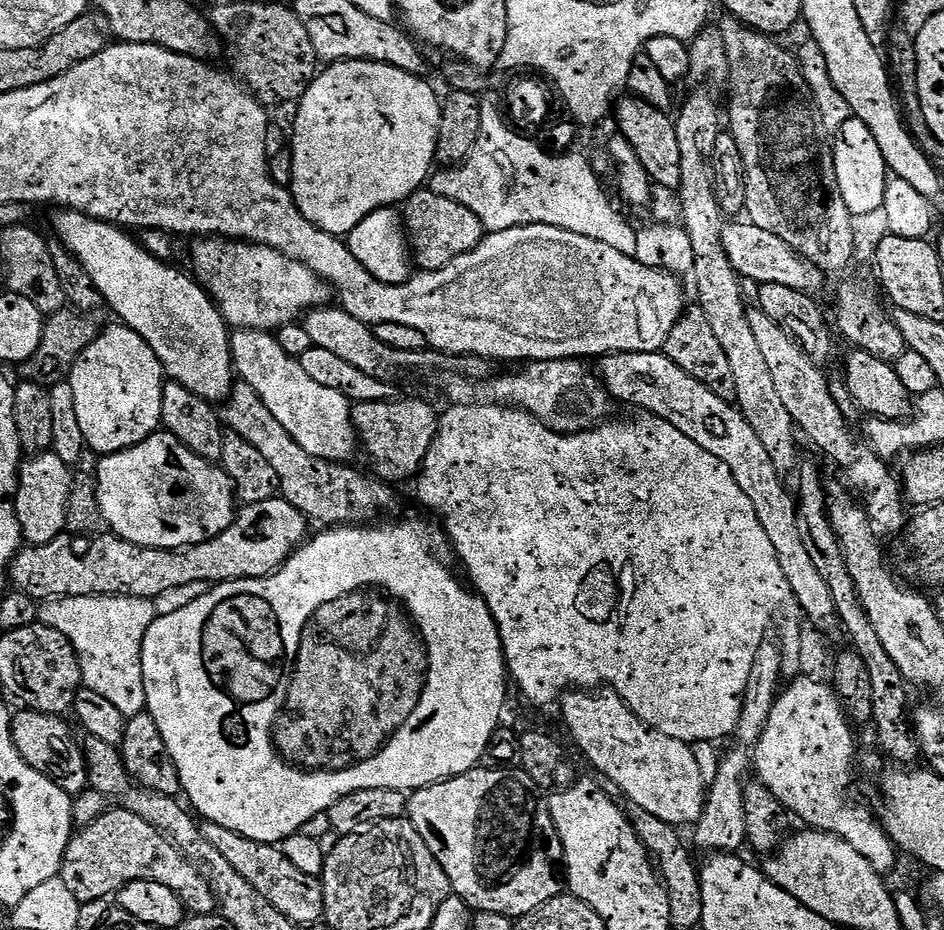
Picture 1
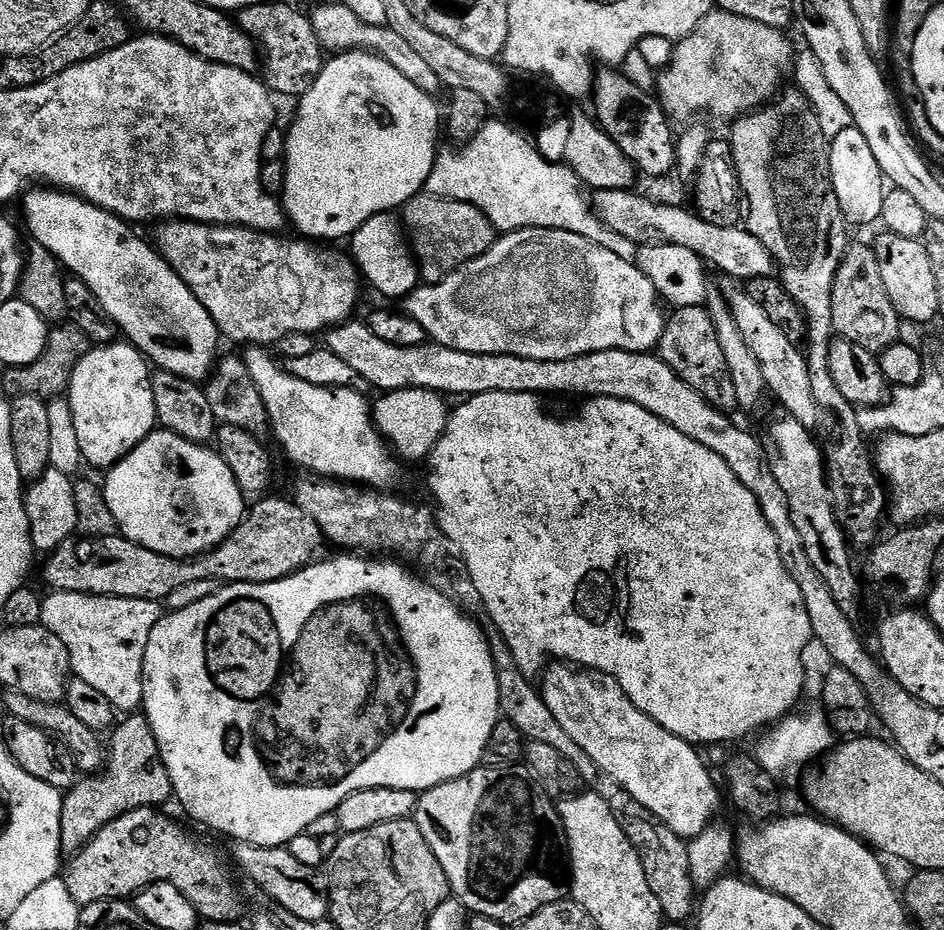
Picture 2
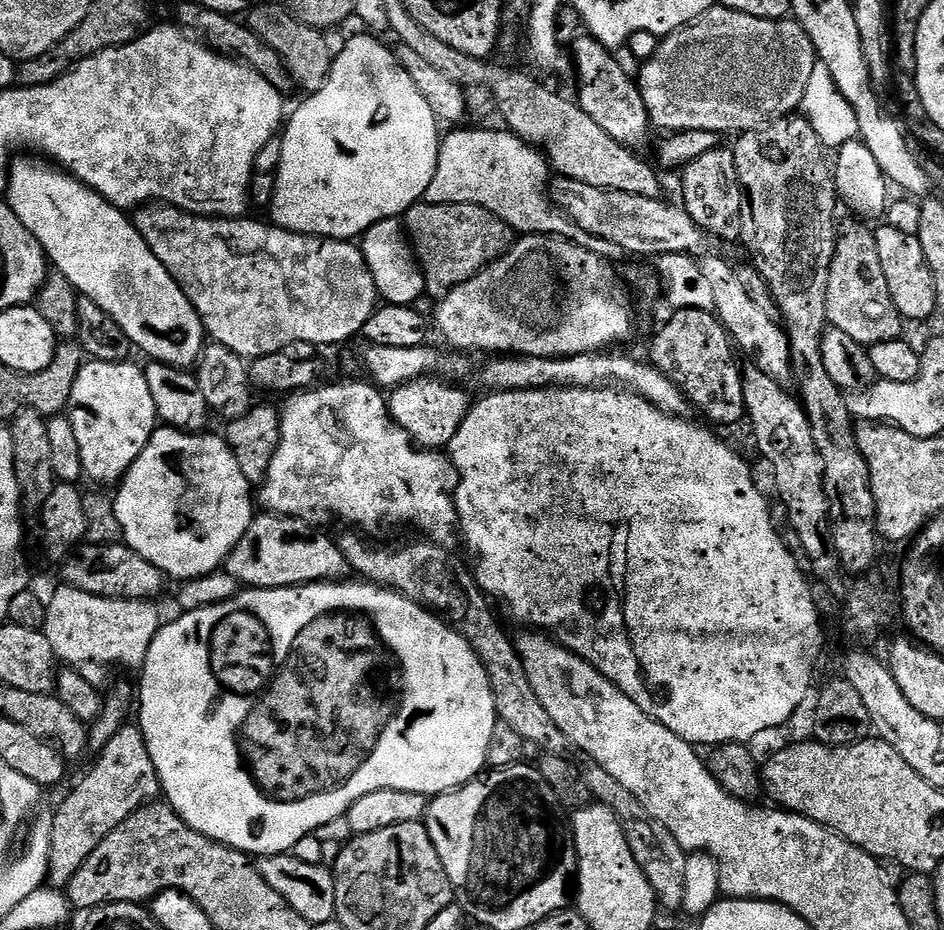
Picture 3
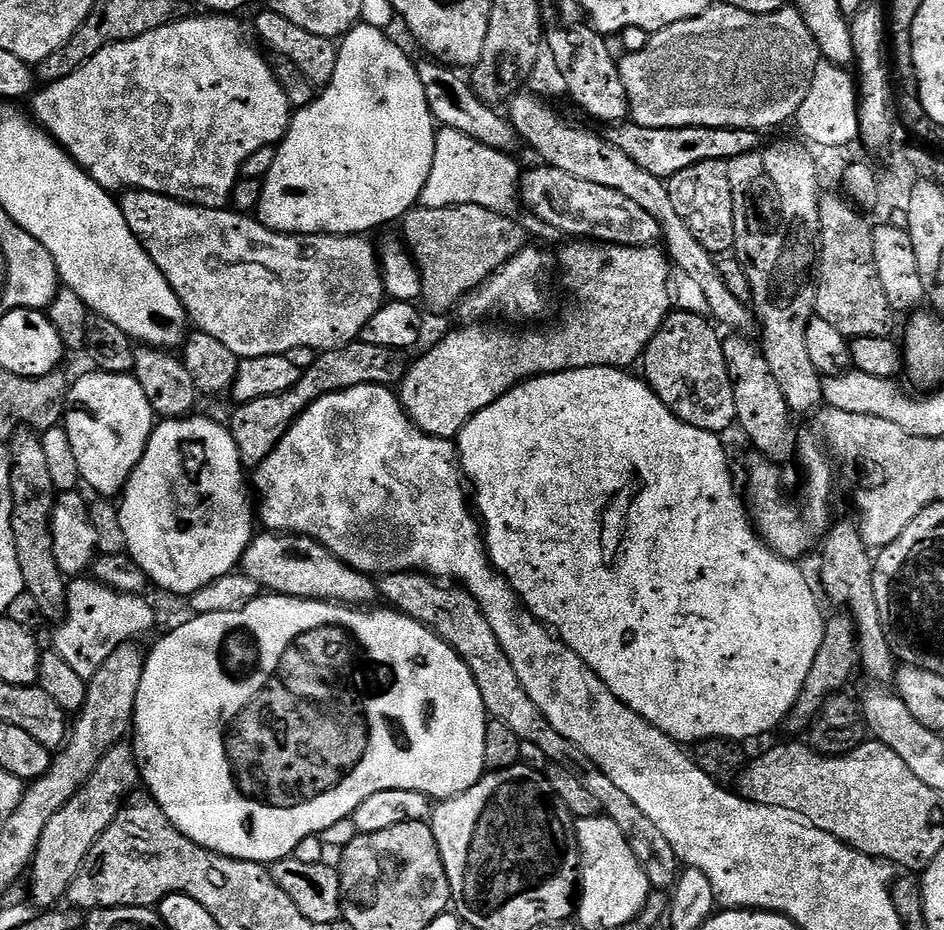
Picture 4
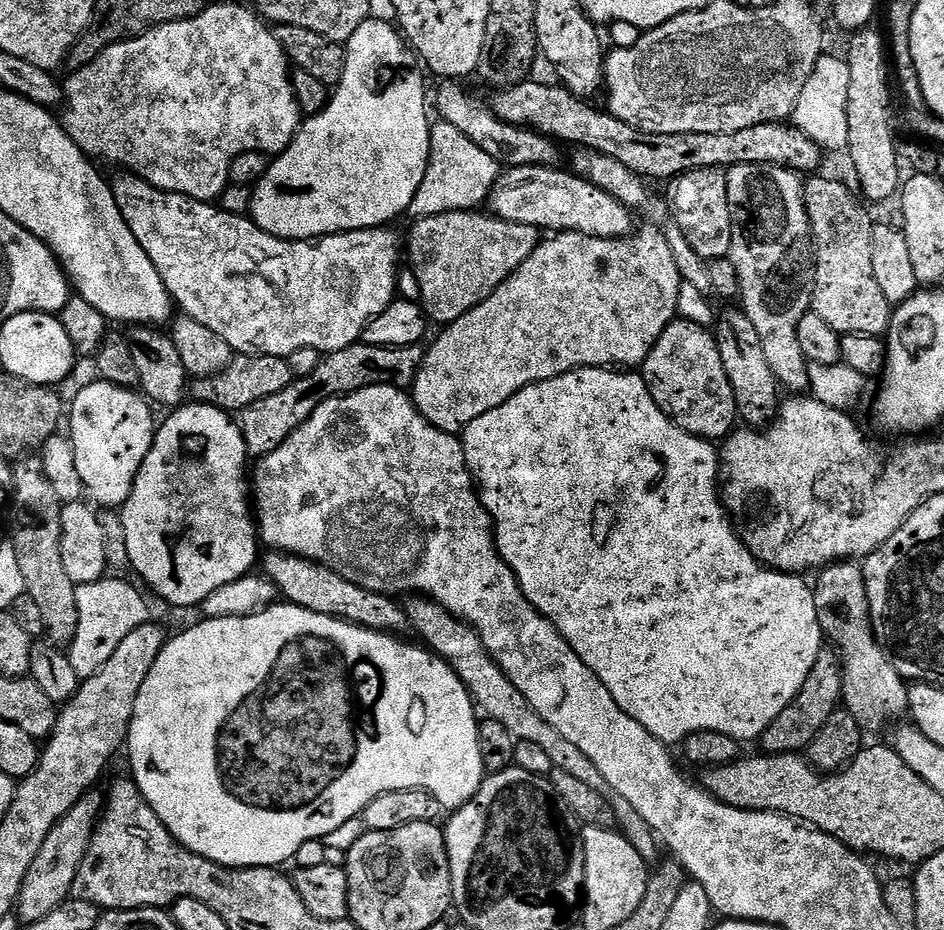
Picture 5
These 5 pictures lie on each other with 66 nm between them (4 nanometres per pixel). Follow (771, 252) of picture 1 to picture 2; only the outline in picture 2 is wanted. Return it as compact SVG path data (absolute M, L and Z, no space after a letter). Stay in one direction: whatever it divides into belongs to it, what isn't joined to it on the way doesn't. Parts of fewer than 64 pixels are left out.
M600 190L591 197L590 203L596 217L611 232L630 238L637 246L645 244L673 244L686 246L707 261L714 264L718 271L725 272L725 277L736 282L747 282L752 279L772 276L774 261L770 250L748 232L747 227L714 226L706 222L695 211L687 212L684 208L675 208L672 204L659 204L656 200L647 200L639 196L636 190Z

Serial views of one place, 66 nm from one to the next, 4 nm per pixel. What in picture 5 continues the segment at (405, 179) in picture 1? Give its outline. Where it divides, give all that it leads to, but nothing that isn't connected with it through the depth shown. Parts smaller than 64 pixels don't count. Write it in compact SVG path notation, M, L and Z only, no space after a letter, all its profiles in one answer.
M368 19L354 30L344 49L344 73L340 83L335 85L330 99L318 114L307 117L300 125L290 146L285 152L279 153L269 163L266 174L252 188L252 211L250 219L261 230L271 236L277 236L283 240L318 240L322 236L333 236L339 232L357 232L363 228L383 228L391 225L395 216L407 213L414 202L414 194L418 194L418 186L422 186L422 178L426 178L428 159L430 158L430 138L432 137L432 124L428 120L430 116L430 104L424 101L424 76L425 73L419 67L417 57L411 47L406 43L403 35L392 24L381 20Z

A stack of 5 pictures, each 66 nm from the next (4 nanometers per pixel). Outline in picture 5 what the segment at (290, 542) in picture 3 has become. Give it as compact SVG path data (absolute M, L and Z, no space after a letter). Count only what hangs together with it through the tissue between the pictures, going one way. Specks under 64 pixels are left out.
M275 550L269 551L267 553L269 556L262 560L262 568L264 564L264 572L263 575L267 577L267 579L271 580L273 584L276 585L276 591L279 593L281 597L289 604L296 604L300 608L305 608L306 610L314 610L318 614L326 614L327 616L337 616L340 620L348 620L352 624L357 624L358 626L362 626L363 628L372 628L375 632L387 632L389 634L404 634L404 631L407 633L409 631L410 625L408 623L408 615L404 613L403 607L393 597L391 596L379 596L376 592L371 592L370 590L366 590L365 588L360 588L354 582L350 582L346 578L342 578L339 576L337 572L334 570L330 570L324 564L317 564L315 560L307 560L306 558L302 558L301 556L291 556L288 552L278 552Z

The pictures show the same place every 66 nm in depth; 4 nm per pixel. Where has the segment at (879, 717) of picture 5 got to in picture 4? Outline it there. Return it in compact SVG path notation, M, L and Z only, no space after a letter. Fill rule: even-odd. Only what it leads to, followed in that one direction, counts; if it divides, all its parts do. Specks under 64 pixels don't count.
M840 520L829 527L823 541L824 561L820 564L820 584L824 592L837 604L837 609L846 610L847 615L856 621L856 641L860 644L859 667L872 682L888 682L895 677L898 661L888 643L888 635L878 614L878 598L874 598L872 585L873 553L864 543L857 521ZM837 523L837 524L836 524Z

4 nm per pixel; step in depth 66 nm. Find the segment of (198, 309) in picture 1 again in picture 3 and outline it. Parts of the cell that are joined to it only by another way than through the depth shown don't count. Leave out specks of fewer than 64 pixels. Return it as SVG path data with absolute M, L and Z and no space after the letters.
M17 157L11 163L6 199L14 214L18 214L18 222L22 222L22 226L38 238L49 265L66 277L80 296L90 298L90 302L98 302L98 306L102 306L102 310L106 310L106 314L122 326L122 334L130 338L137 353L145 352L152 362L191 369L206 343L204 323L190 298L186 298L182 286L178 286L166 266L154 258L150 246L146 246L142 234L138 234L135 223L129 217L127 220L121 209L115 208L93 188L87 188L81 180L69 176L57 165L42 158L29 157Z

